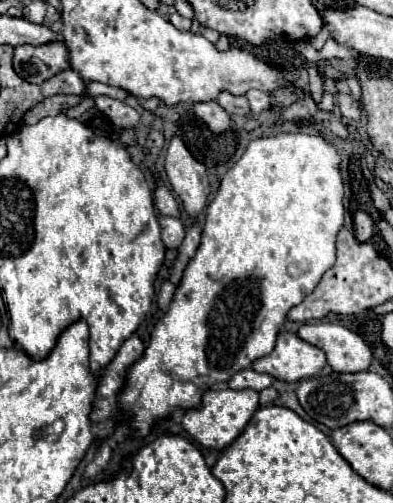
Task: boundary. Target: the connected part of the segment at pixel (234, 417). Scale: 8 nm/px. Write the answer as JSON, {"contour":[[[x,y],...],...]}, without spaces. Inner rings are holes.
{"contour":[[[208,389],[202,397],[202,409],[190,409],[184,413],[182,427],[188,431],[188,435],[198,441],[206,449],[224,449],[228,447],[248,425],[252,419],[252,413],[258,409],[258,393],[254,389]]]}

